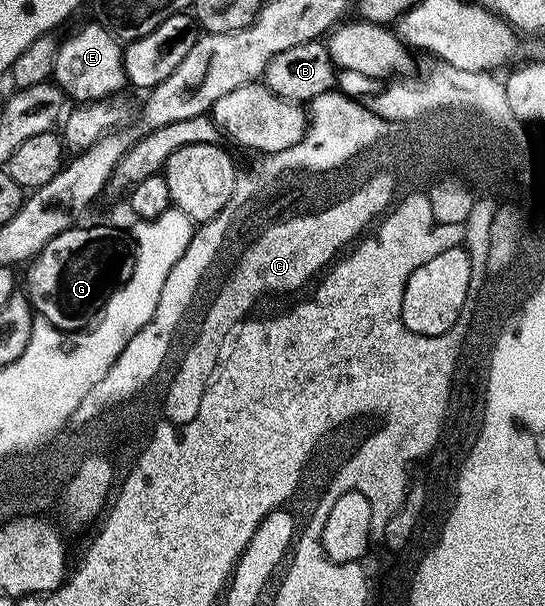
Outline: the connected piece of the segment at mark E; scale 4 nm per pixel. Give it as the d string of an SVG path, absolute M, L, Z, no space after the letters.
M88 24L85 28L78 29L73 36L65 41L62 40L56 50L56 61L52 64L50 73L51 79L63 89L69 99L74 98L76 100L74 102L78 104L107 101L110 99L108 97L122 91L128 82L125 74L123 45L119 44L121 43L119 37L109 27L101 24Z

